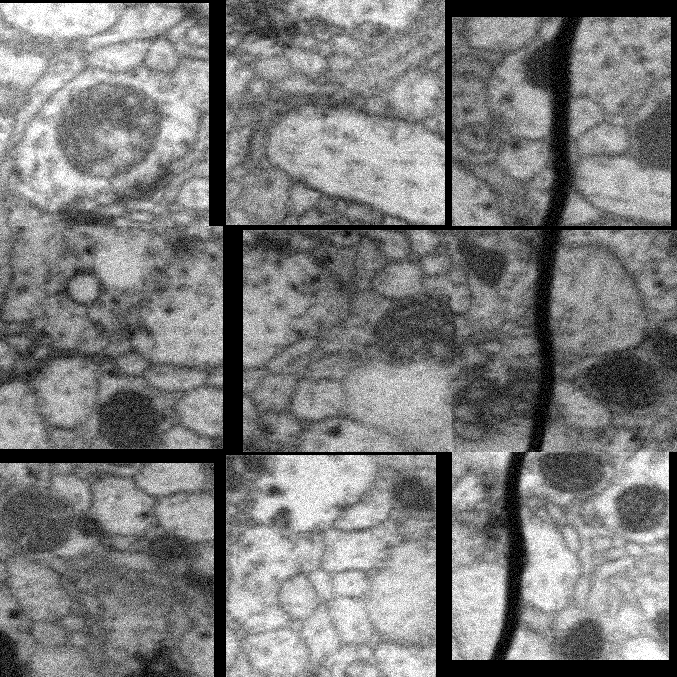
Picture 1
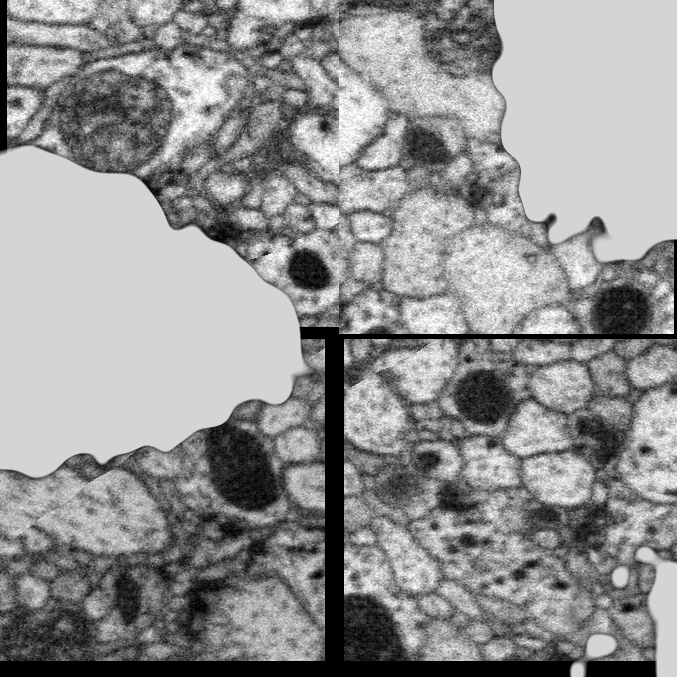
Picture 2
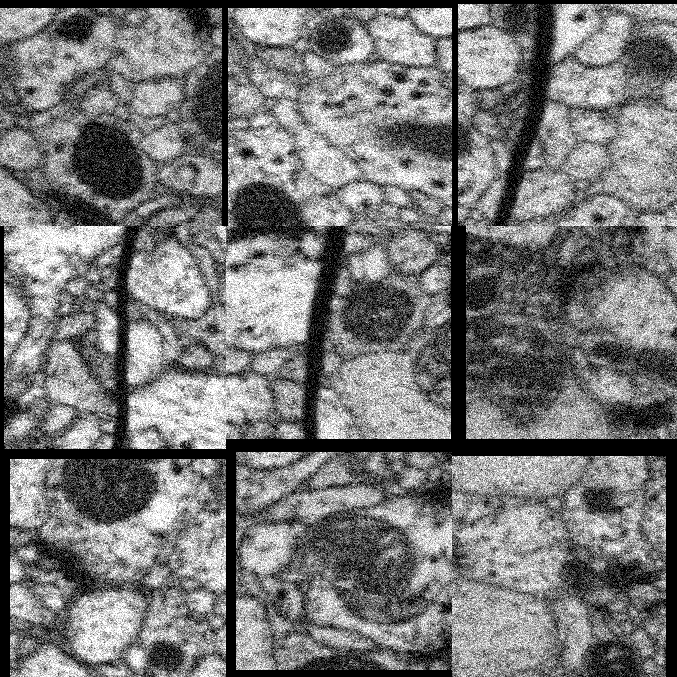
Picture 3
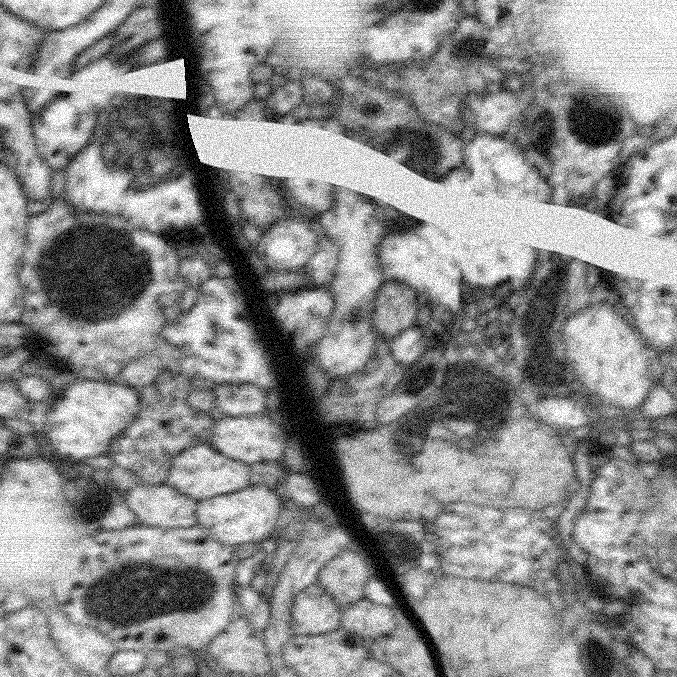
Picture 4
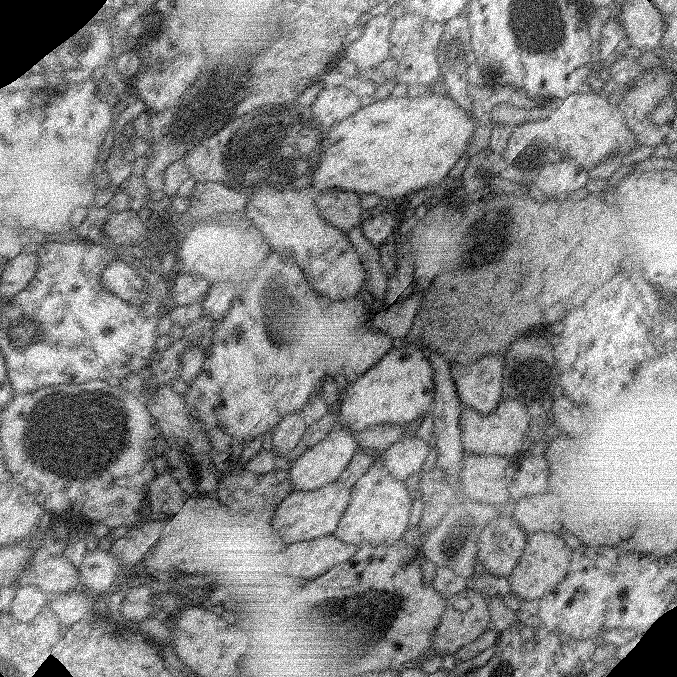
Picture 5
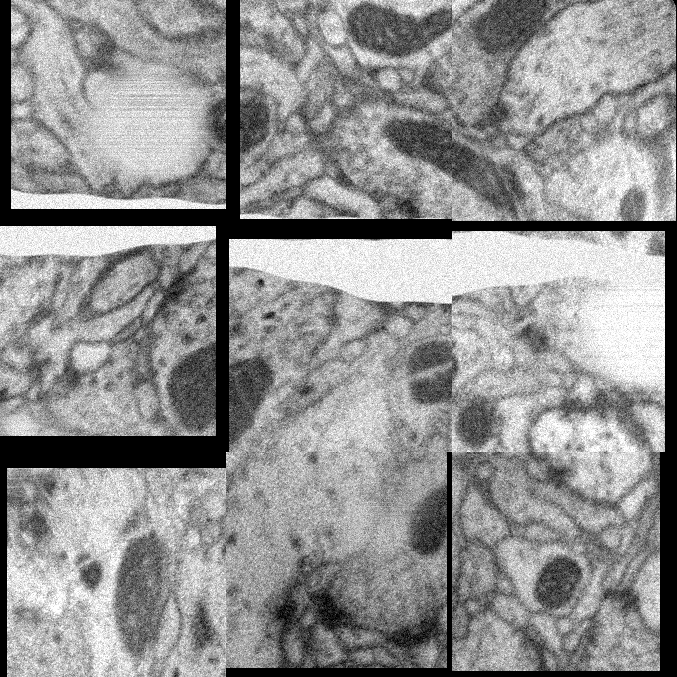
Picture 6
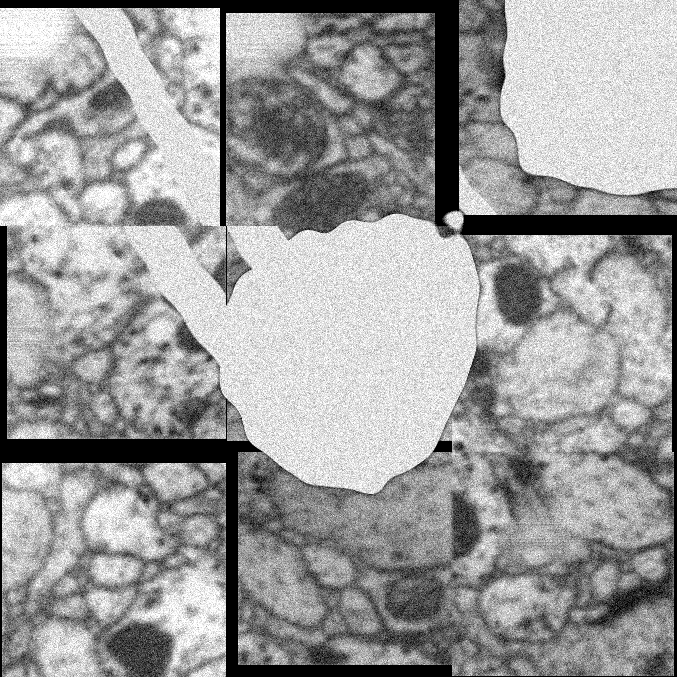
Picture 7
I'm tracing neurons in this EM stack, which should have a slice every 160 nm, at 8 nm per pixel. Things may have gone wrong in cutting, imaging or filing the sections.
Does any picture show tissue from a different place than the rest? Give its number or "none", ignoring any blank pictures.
6

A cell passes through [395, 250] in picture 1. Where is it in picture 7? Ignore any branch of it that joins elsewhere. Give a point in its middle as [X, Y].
[368, 76]

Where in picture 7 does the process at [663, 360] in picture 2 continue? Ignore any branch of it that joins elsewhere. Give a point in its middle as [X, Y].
[111, 570]

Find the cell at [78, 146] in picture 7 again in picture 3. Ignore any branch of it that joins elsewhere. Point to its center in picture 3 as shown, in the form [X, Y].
[549, 121]

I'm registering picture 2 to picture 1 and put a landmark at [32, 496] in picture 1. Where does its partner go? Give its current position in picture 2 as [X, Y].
[395, 461]

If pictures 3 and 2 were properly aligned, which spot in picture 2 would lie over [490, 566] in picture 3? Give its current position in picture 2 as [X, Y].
[508, 211]

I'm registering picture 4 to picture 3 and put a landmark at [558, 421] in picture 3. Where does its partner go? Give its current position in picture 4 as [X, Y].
[514, 452]

